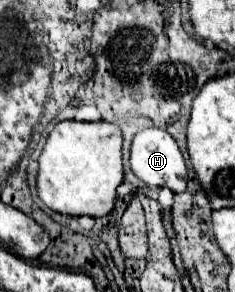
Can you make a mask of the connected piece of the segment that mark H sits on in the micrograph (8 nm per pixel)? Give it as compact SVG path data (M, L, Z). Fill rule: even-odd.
M146 128L134 136L132 148L130 148L130 168L148 188L166 186L172 192L182 192L186 188L188 170L186 170L184 158L178 150L178 144L174 142L174 138L166 130Z

